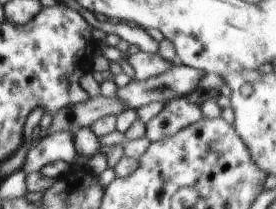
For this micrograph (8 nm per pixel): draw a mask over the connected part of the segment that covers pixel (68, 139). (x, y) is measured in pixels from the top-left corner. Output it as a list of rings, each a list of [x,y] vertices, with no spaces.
[[[56,132],[36,141],[28,151],[21,168],[27,173],[40,172],[48,164],[64,162],[73,165],[75,157],[73,134]]]

